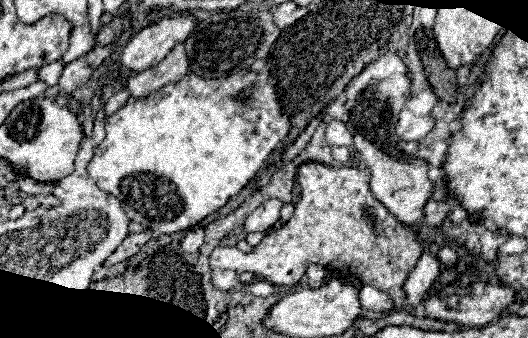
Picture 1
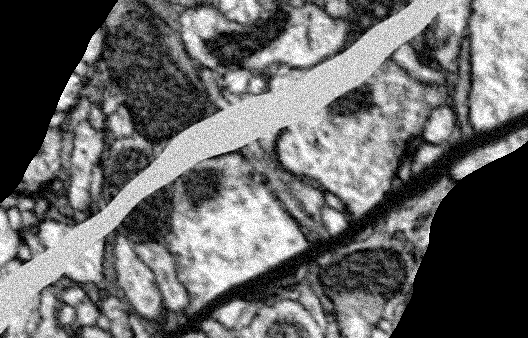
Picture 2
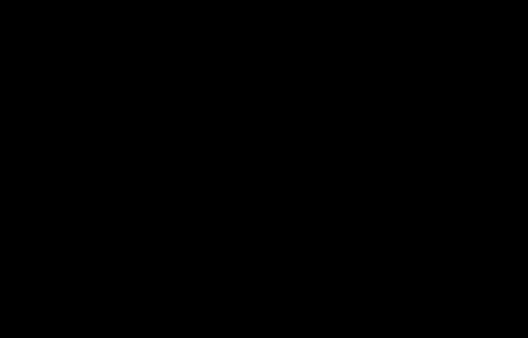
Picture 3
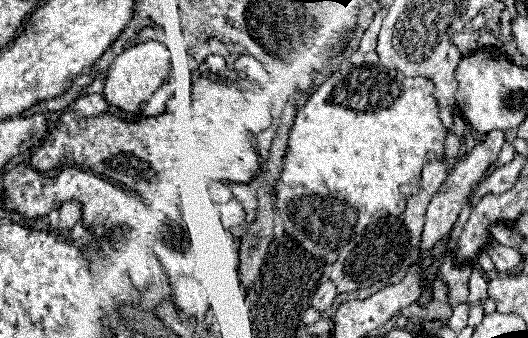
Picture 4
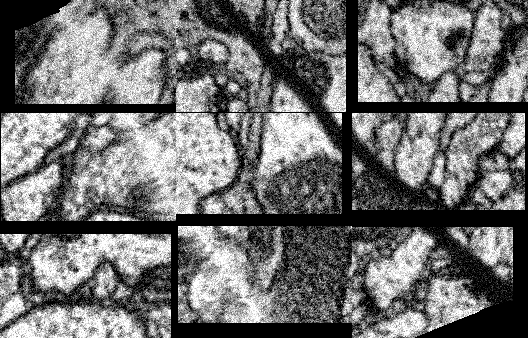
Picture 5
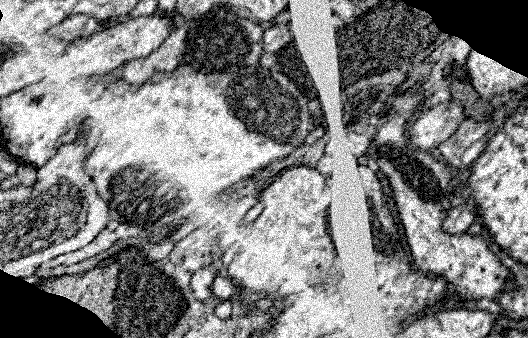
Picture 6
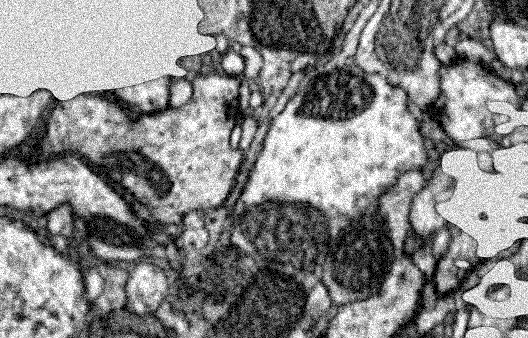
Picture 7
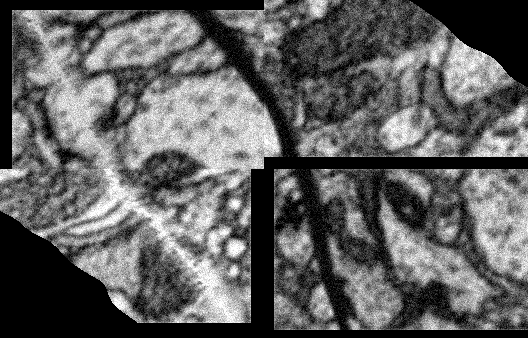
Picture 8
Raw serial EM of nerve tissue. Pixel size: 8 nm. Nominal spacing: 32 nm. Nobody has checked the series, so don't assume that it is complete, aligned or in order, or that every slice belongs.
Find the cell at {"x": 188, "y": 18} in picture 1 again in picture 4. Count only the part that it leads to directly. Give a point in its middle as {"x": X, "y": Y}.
{"x": 444, "y": 210}

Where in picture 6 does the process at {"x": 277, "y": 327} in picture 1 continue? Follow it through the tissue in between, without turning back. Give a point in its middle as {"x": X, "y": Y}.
{"x": 296, "y": 327}

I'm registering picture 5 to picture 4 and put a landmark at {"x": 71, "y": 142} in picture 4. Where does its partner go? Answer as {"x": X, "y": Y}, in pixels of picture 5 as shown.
{"x": 93, "y": 183}

